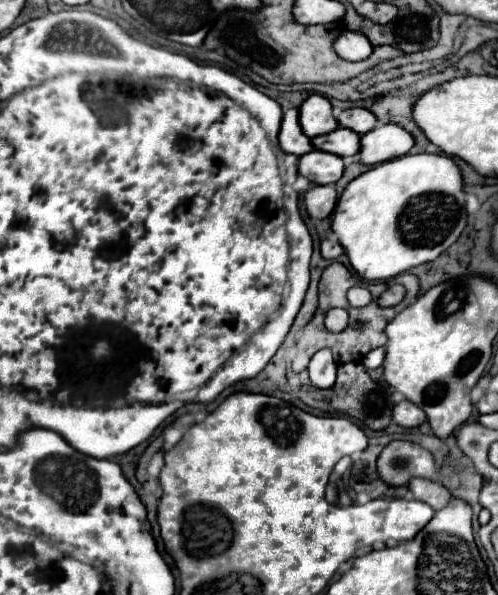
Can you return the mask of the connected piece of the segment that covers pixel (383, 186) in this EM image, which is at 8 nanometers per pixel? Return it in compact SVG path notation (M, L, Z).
M416 154L416 156L400 156L388 162L382 162L368 172L354 178L338 198L340 208L336 206L332 212L330 228L338 242L344 248L352 268L362 280L376 282L394 278L414 266L432 262L438 258L448 246L452 246L460 232L466 226L466 208L464 208L464 192L462 192L462 174L460 168L442 154Z

